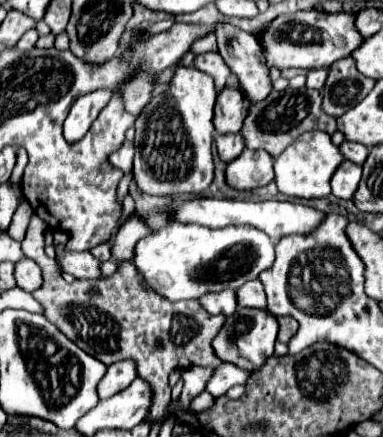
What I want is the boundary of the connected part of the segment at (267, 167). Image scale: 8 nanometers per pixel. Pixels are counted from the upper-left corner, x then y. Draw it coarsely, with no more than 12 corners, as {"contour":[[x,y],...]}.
{"contour":[[245,148],[227,164],[227,184],[239,190],[275,178],[265,150]]}

